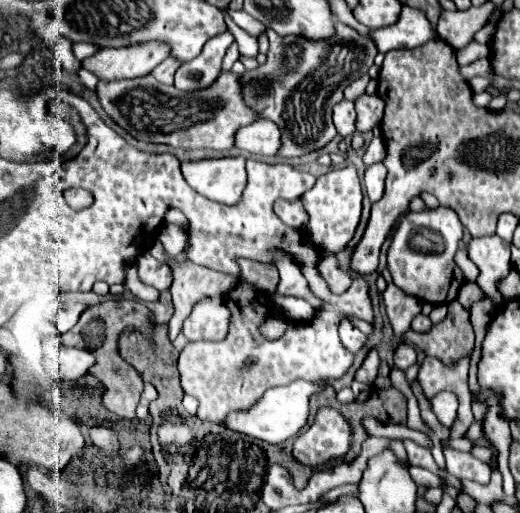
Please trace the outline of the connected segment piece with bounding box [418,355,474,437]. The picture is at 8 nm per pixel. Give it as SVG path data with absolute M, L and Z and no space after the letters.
M470 355L462 357L452 367L440 363L440 359L436 359L436 357L426 357L424 363L420 365L420 373L418 373L420 387L428 399L440 391L452 391L458 397L460 409L458 409L456 425L450 431L452 437L462 437L474 421L472 411L470 411L468 367L470 367Z

